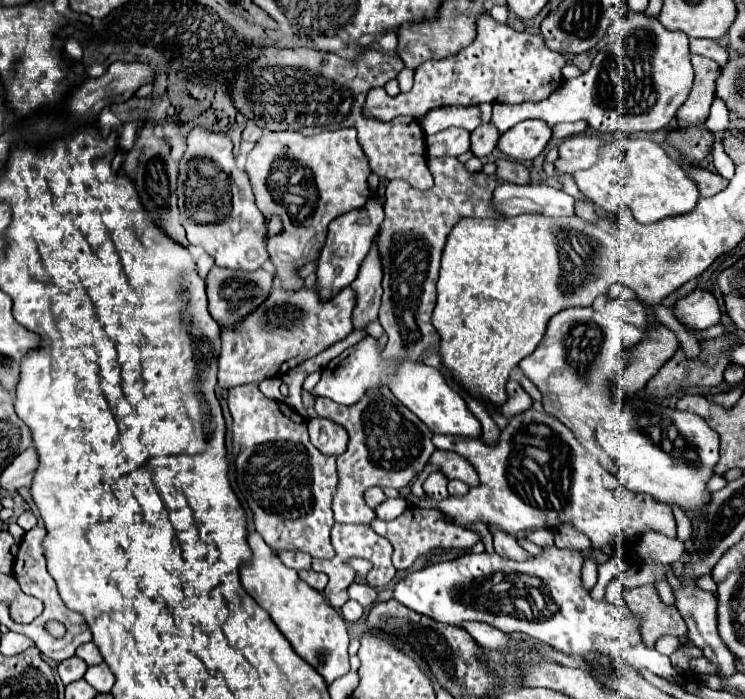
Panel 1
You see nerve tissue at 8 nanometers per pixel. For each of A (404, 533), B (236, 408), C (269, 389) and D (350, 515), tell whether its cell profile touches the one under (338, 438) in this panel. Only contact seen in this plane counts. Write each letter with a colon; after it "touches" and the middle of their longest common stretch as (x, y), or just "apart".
A: apart
B: touches (314, 445)
C: apart
D: touches (341, 427)

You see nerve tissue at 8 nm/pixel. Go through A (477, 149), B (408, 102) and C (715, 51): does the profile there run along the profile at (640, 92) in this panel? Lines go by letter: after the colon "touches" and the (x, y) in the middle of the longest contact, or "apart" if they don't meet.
A: touches (493, 125)
B: touches (530, 100)
C: touches (689, 47)

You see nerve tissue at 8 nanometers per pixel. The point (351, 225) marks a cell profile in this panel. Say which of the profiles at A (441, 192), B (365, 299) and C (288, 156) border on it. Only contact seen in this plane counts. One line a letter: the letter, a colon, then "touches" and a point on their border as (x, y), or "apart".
A: touches (383, 218)
B: touches (362, 261)
C: touches (338, 217)

